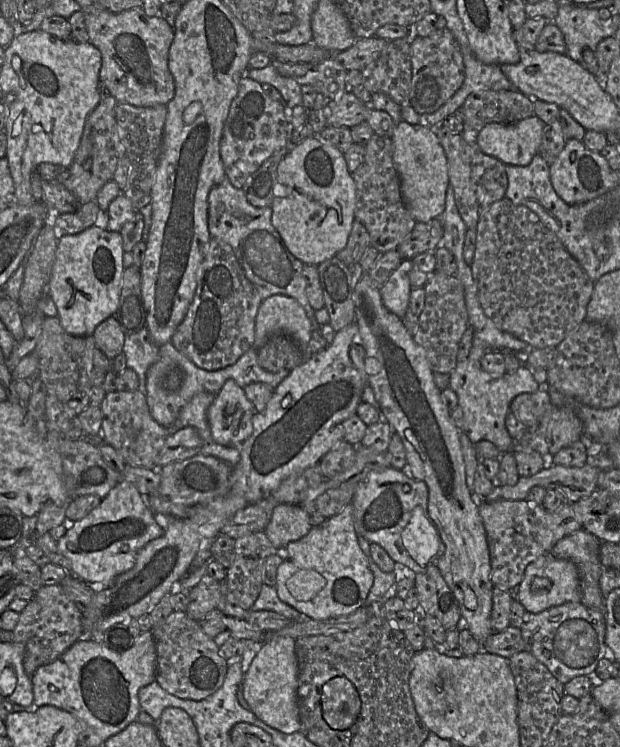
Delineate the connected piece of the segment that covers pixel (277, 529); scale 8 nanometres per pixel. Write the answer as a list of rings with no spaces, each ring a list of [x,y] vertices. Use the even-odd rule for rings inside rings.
[[[279,503],[274,509],[265,533],[277,549],[303,538],[311,530],[310,514],[300,505]]]

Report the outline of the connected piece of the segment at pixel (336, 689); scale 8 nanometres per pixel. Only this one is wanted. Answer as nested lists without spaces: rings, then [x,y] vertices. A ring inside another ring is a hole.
[[[344,676],[327,681],[321,690],[323,719],[335,730],[346,730],[357,720],[361,699],[354,684]]]

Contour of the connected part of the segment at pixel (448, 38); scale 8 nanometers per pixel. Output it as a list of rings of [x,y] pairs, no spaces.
[[[448,28],[429,37],[416,37],[410,44],[412,80],[408,105],[419,115],[435,113],[460,89],[465,80],[465,67],[460,47]]]

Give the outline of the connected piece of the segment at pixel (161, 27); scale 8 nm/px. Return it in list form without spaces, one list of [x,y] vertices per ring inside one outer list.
[[[132,8],[120,13],[85,14],[85,23],[90,43],[102,55],[100,81],[117,102],[153,107],[173,99],[175,84],[168,62],[174,30],[162,17],[149,17],[142,8]]]

